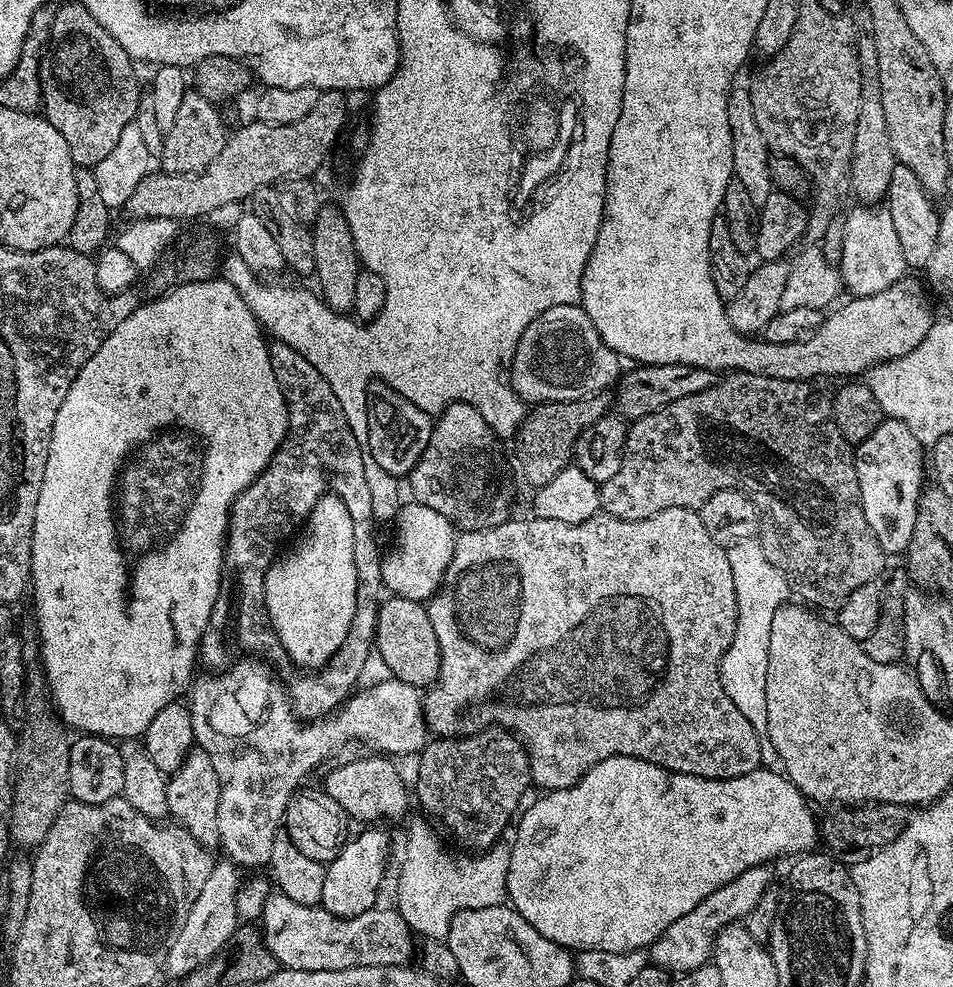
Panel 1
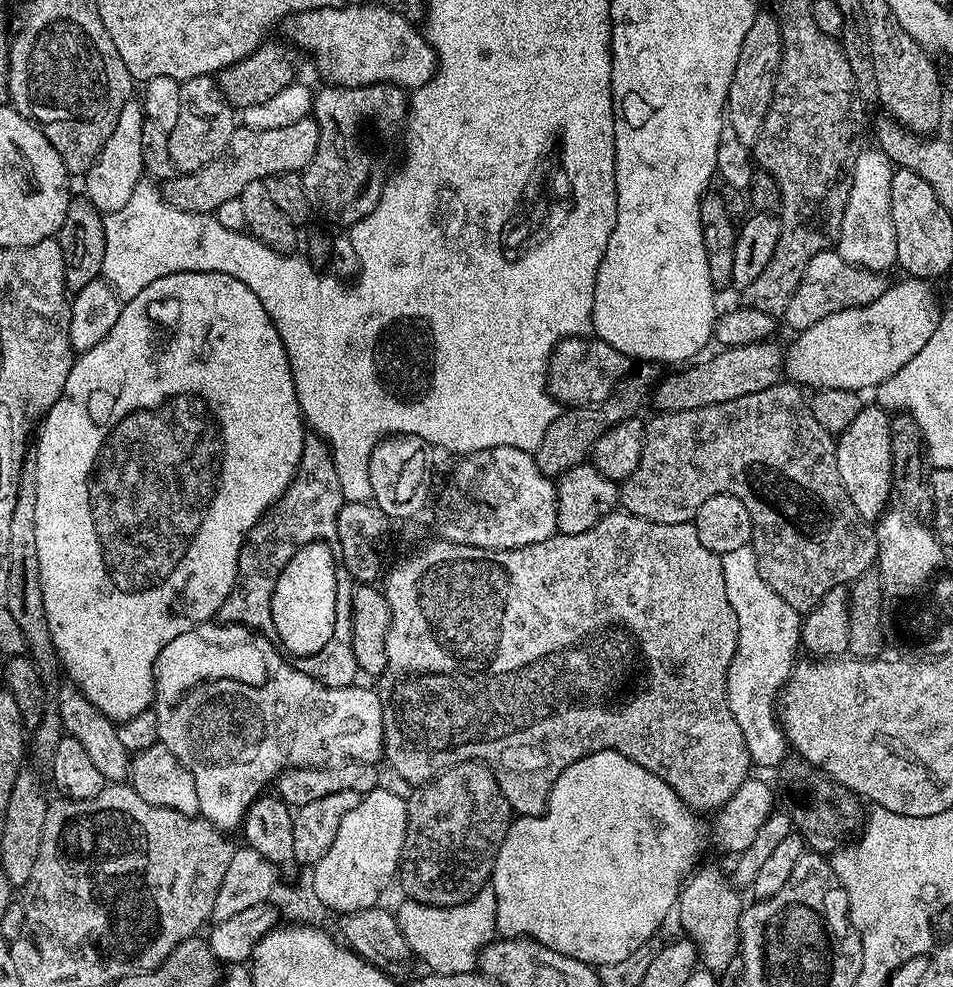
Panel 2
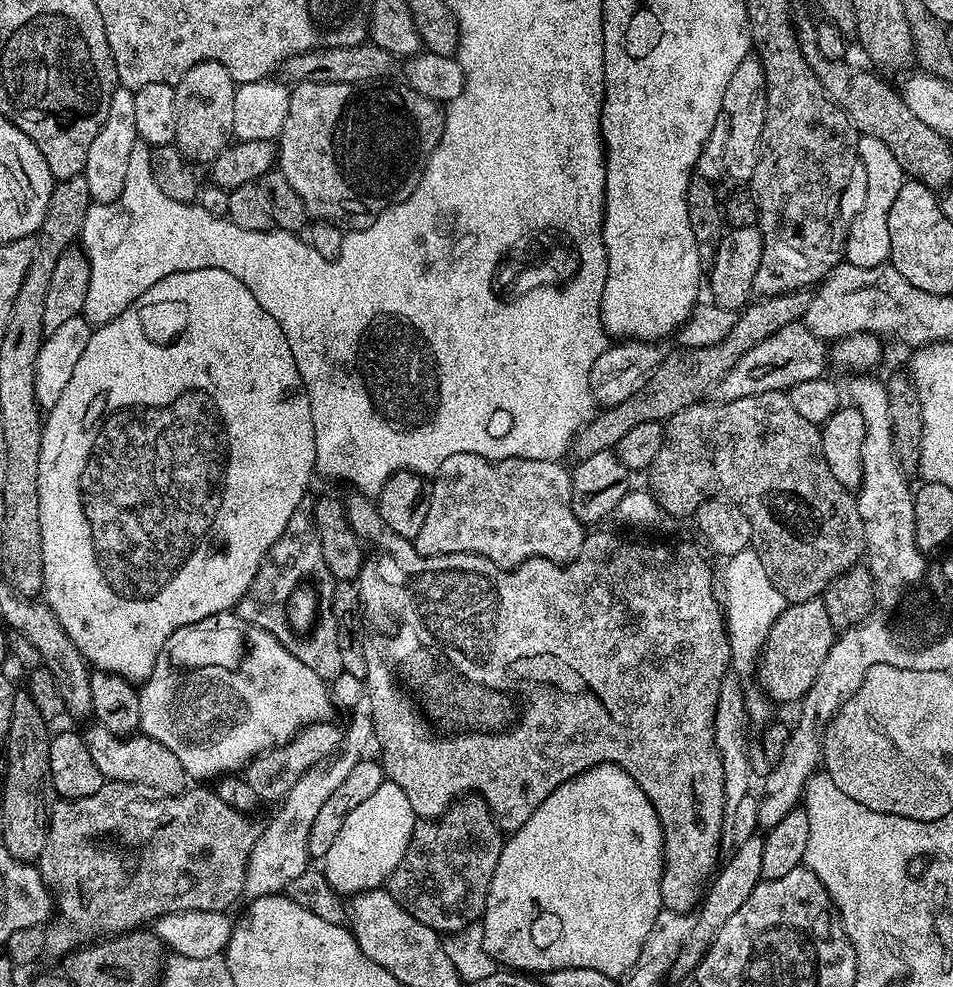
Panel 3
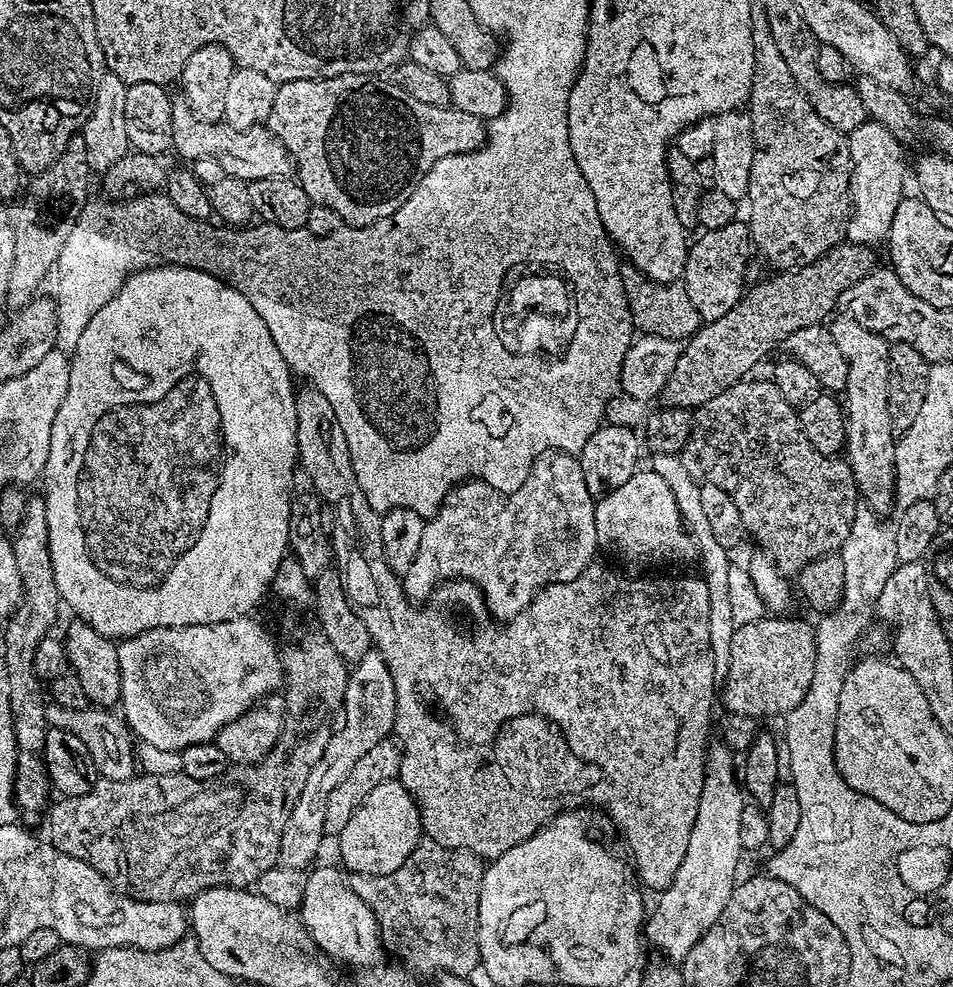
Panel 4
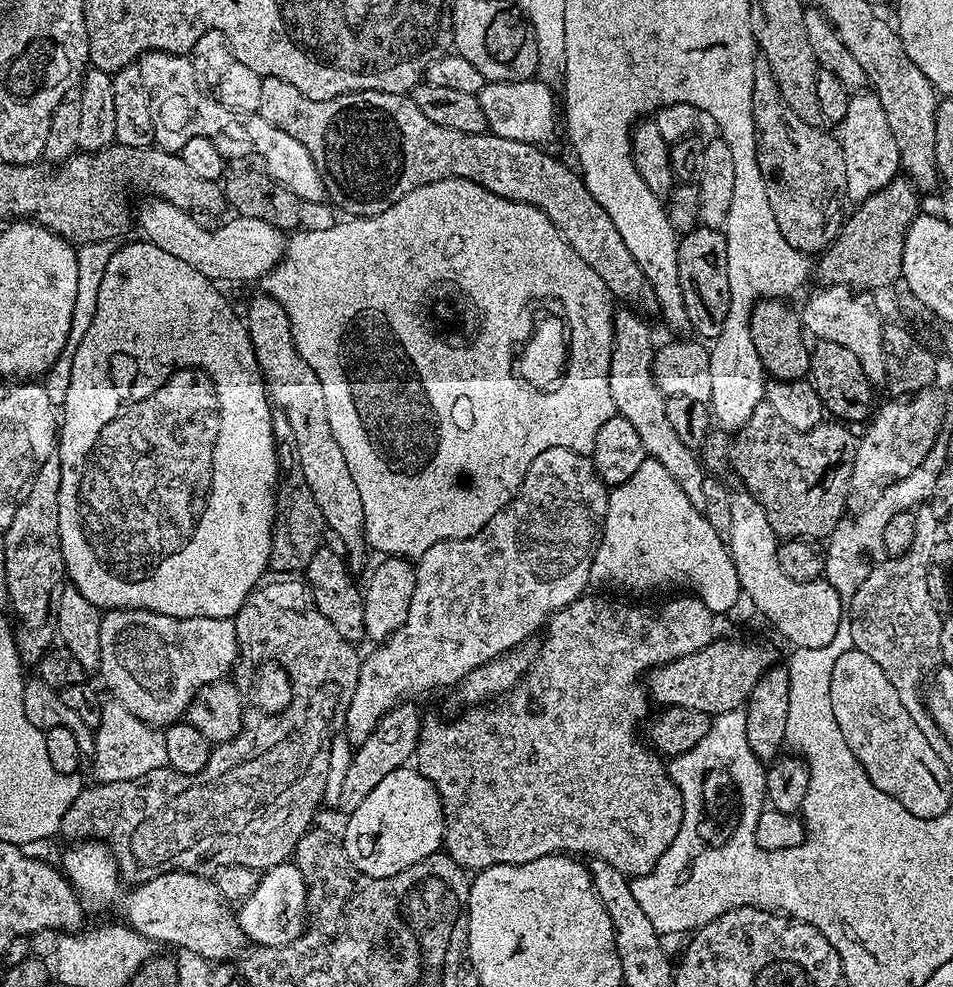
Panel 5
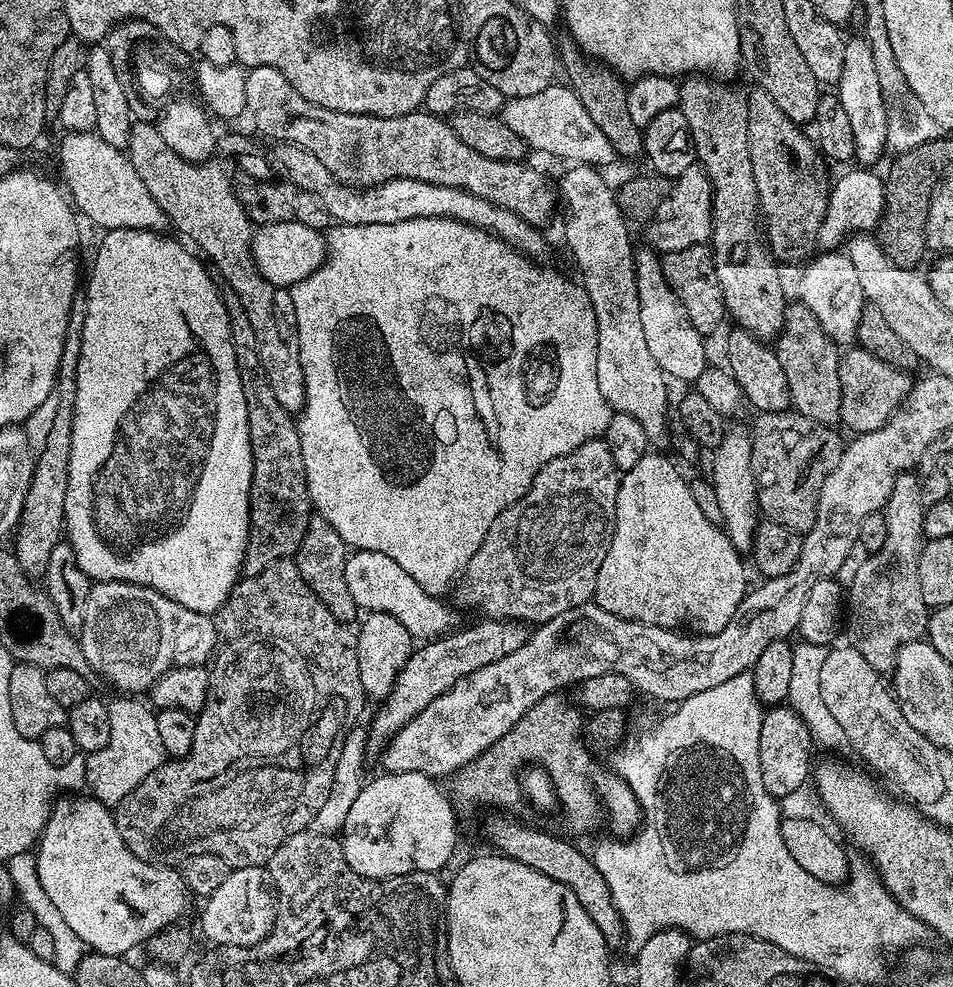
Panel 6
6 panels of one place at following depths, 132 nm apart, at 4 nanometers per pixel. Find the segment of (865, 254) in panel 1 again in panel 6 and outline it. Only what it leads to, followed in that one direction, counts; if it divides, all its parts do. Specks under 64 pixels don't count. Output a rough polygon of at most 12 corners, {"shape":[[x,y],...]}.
{"shape":[[845,39],[838,95],[855,159],[888,148],[886,94],[867,40]]}

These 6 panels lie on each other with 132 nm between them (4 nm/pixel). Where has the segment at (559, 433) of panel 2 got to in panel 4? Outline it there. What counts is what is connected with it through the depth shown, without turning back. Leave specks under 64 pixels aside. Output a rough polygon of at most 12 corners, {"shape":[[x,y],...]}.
{"shape":[[841,242],[749,287],[683,345],[659,394],[695,410],[827,321],[877,267]]}

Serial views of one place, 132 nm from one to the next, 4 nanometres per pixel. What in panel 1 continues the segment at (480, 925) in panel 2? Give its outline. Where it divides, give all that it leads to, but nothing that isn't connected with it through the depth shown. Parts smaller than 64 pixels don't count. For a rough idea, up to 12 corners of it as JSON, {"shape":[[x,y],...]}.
{"shape":[[424,823],[406,838],[396,909],[447,937],[462,909],[505,903],[511,847],[452,866]]}

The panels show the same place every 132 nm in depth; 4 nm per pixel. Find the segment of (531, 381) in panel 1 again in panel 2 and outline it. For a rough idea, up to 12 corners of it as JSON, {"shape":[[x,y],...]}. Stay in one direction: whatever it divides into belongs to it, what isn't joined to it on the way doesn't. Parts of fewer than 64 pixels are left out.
{"shape":[[569,338],[548,362],[557,404],[591,408],[630,371],[599,338]]}

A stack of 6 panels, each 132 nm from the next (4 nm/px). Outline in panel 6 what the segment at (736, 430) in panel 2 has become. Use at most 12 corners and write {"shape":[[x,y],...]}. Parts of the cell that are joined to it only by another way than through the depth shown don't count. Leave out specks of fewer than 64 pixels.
{"shape":[[795,410],[762,412],[752,468],[771,523],[816,521],[845,441]]}

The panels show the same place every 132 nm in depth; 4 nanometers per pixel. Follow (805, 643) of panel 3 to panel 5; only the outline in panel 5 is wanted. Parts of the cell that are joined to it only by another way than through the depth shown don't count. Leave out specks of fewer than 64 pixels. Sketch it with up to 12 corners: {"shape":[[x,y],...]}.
{"shape":[[716,638],[653,668],[660,706],[715,718],[743,709],[773,664],[760,644]]}

